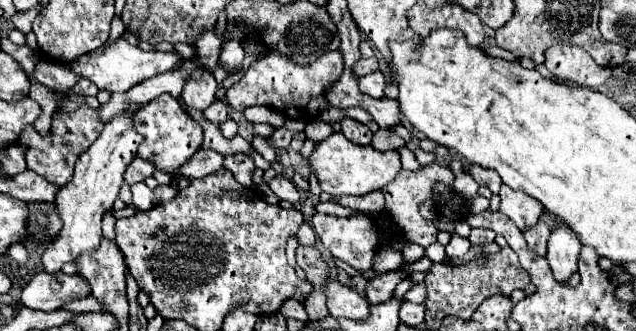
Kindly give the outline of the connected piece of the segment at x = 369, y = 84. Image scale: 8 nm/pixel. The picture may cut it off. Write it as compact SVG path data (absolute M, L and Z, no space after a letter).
M374 71L374 73L358 79L358 89L360 89L364 95L368 95L368 97L380 99L384 87L386 87L386 79L384 79L384 73L382 73L382 71Z

